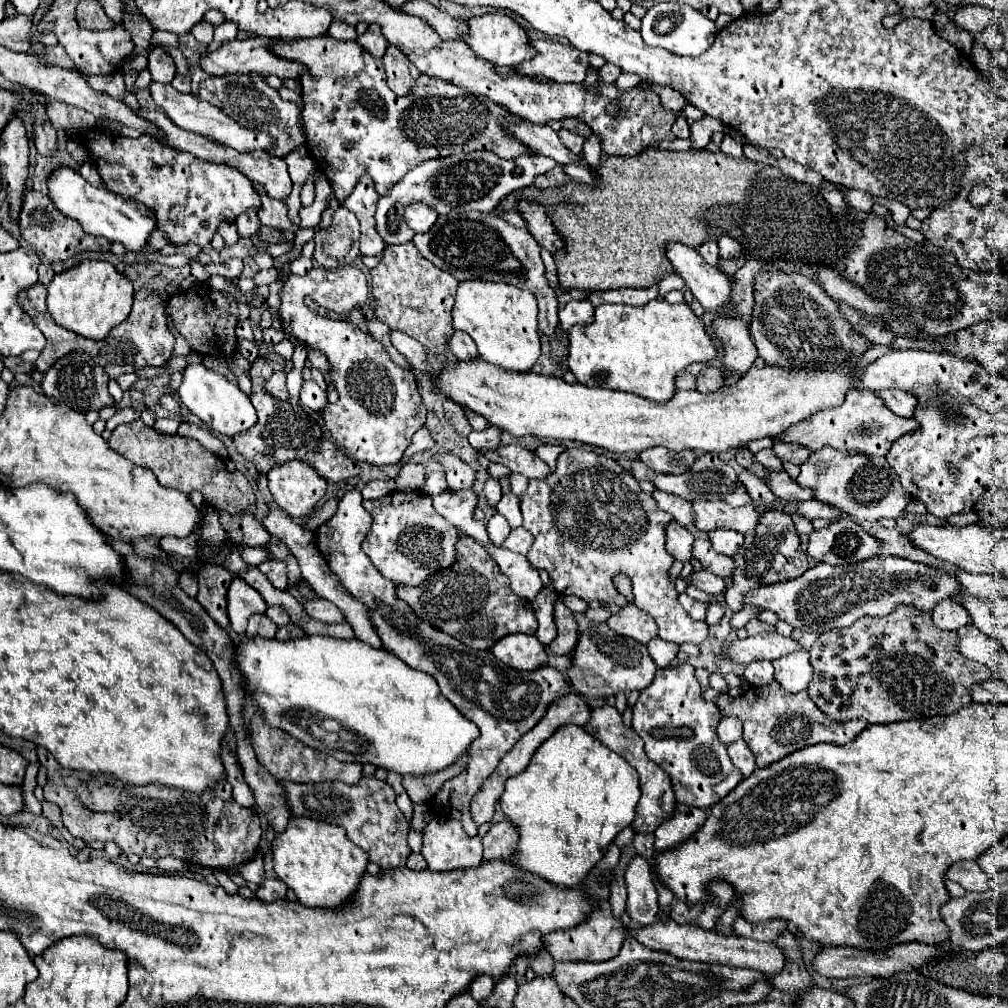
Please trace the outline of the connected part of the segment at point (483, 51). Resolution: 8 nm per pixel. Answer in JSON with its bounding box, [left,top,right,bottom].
[464,14,534,66]

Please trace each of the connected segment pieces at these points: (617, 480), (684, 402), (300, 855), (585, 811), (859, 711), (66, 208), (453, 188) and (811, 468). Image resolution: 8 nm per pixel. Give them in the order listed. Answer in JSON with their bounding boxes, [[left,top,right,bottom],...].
[[520,448,708,644],[438,356,862,454],[272,818,366,908],[500,726,640,886],[808,606,994,724],[48,168,156,254],[374,152,556,244],[796,446,912,520]]

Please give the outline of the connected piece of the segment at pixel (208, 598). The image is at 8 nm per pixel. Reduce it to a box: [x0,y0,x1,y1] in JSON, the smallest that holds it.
[196,564,234,628]

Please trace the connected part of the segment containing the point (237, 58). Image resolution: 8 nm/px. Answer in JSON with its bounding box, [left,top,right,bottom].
[200,38,306,78]

